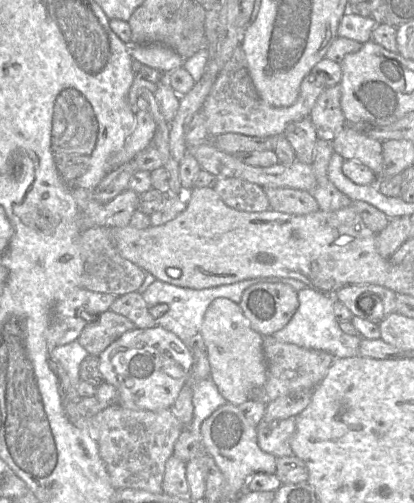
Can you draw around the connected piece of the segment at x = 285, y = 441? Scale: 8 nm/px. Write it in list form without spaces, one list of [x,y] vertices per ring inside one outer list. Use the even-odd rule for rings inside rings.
[[[296,417],[266,422],[257,426],[257,443],[260,449],[275,457],[291,456],[291,439],[296,430]]]

